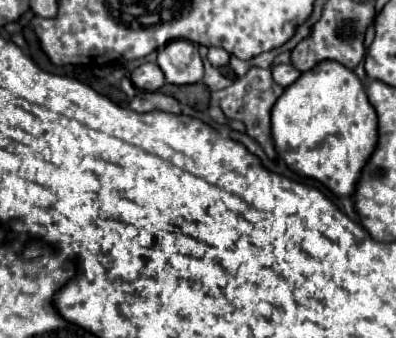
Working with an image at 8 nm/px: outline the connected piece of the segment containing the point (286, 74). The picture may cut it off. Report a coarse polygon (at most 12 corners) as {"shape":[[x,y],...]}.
{"shape":[[275,65],[273,79],[289,87],[301,73],[293,65]]}

